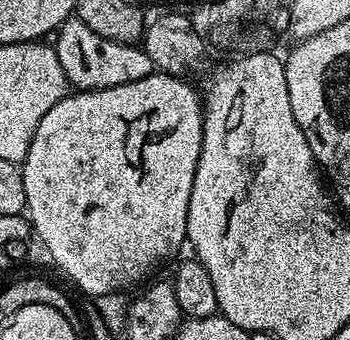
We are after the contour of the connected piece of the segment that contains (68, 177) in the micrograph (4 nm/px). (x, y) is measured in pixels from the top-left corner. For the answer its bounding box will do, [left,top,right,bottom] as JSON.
[20,72,204,297]

